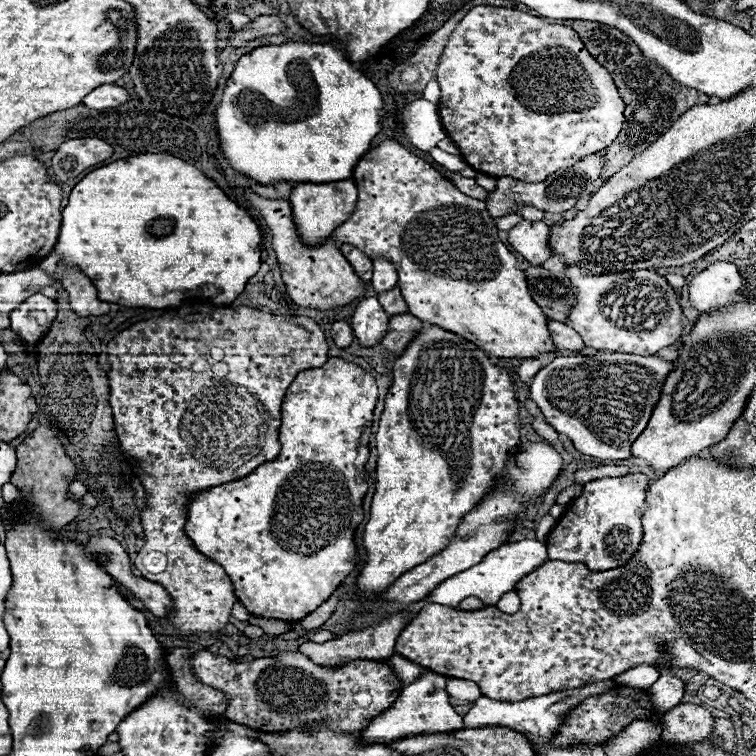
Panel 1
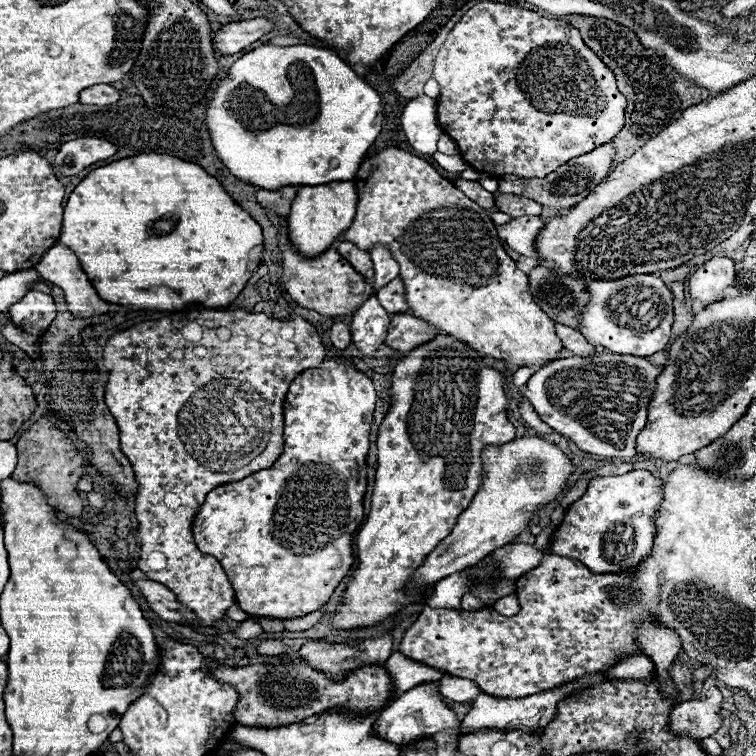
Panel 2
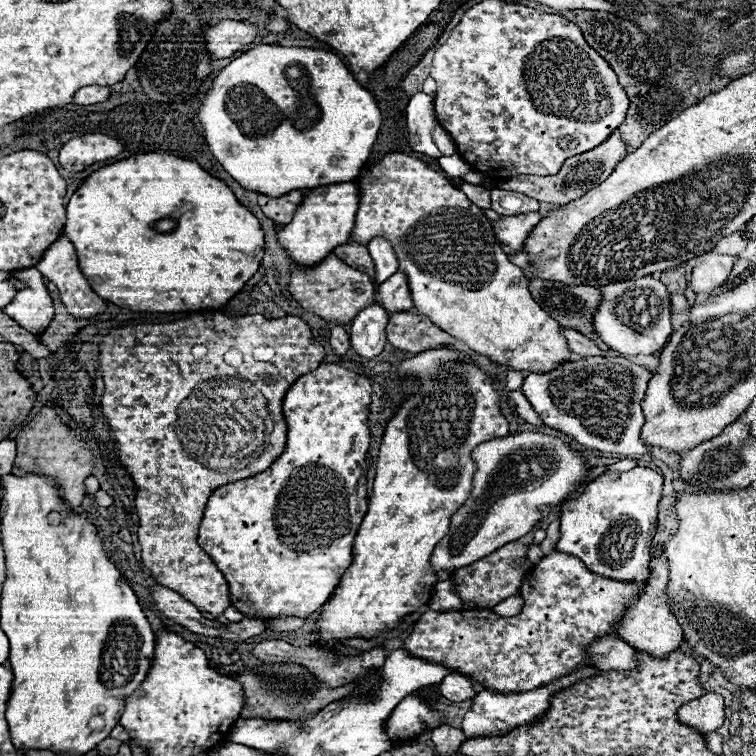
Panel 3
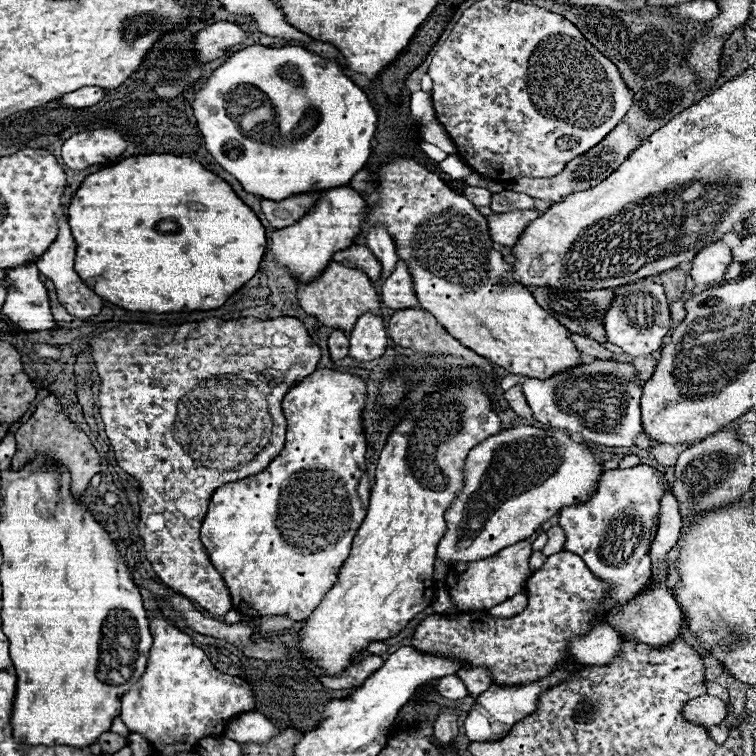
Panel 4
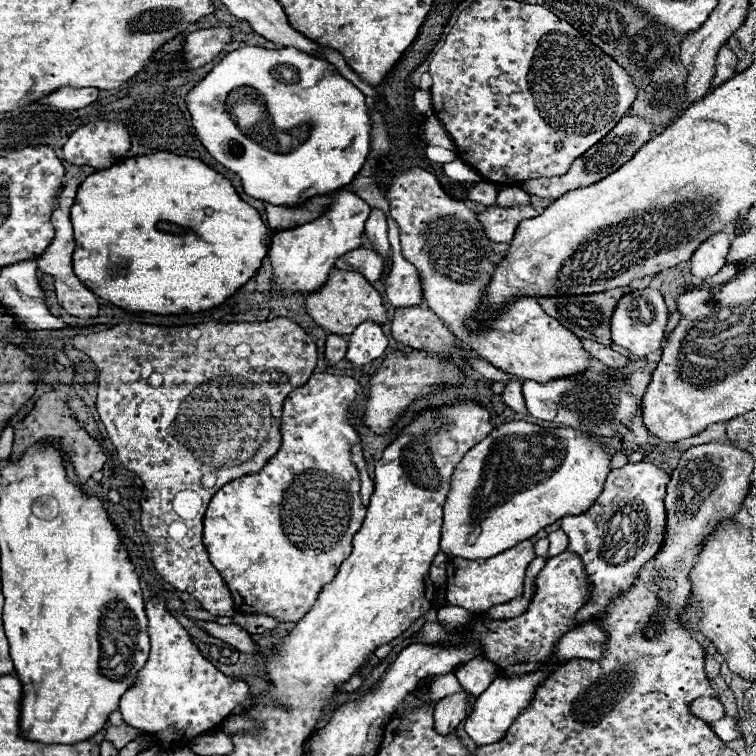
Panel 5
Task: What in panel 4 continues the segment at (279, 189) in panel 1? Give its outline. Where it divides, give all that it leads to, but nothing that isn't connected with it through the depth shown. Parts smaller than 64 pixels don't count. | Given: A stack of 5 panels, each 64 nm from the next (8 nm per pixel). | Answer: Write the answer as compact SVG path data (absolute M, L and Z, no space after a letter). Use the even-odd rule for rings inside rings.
M310 192L310 194L294 194L282 202L262 198L260 204L264 216L278 230L278 228L292 226L300 216L306 214L306 210L314 204L314 200L316 200L316 192Z

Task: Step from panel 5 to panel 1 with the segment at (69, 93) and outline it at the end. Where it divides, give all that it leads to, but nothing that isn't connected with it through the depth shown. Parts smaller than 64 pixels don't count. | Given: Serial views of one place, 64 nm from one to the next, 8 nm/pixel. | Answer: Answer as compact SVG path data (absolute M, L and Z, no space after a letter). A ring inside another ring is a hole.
M102 84L98 88L94 88L86 98L84 104L92 106L96 110L106 110L106 108L116 108L130 102L130 94L126 92L126 88L116 86L116 84Z

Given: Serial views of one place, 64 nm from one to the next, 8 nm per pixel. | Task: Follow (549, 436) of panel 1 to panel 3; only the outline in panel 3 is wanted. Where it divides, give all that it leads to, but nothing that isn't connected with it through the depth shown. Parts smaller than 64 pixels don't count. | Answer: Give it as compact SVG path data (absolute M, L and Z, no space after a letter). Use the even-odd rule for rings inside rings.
M512 392L510 394L510 398L514 400L514 404L516 404L516 412L518 412L518 416L522 416L528 424L534 424L534 426L544 426L542 422L540 422L540 418L538 418L538 414L530 408L530 402L524 398L524 394L522 392Z

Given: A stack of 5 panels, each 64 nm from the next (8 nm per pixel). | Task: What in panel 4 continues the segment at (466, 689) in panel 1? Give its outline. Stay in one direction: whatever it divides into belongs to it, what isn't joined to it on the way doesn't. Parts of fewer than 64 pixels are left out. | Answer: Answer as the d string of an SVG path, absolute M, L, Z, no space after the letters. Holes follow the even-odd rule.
M456 674L448 676L448 678L440 678L436 684L436 690L440 696L450 700L458 700L468 696L464 682Z

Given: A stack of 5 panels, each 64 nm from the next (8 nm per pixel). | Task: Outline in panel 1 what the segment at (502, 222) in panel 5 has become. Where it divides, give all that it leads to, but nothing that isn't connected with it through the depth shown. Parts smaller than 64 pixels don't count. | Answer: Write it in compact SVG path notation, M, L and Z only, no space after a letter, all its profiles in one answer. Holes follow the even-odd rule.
M522 220L518 226L514 226L508 232L508 242L530 264L542 266L552 256L552 250L548 244L548 234L550 234L550 228L544 222Z

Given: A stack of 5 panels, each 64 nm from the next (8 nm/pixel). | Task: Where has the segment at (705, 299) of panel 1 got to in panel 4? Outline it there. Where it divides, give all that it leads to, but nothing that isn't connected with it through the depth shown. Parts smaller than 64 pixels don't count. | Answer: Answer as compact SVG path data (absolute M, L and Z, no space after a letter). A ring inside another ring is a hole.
M720 240L714 246L706 246L696 254L690 276L694 278L696 286L708 288L712 284L722 282L722 276L730 264L732 264L732 254Z

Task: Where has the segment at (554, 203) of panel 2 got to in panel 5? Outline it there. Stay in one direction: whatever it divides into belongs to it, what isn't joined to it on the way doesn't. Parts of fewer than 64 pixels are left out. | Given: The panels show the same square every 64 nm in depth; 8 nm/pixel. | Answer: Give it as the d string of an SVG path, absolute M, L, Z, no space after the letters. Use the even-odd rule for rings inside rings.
M626 114L616 128L612 128L608 132L608 136L604 136L596 146L592 146L586 154L582 154L580 158L576 158L570 166L570 170L562 176L552 176L552 178L536 178L536 180L524 180L520 184L520 188L532 196L538 198L546 198L546 200L558 200L560 196L564 196L570 190L576 188L586 188L590 184L600 182L602 178L606 178L608 174L612 174L614 170L618 170L624 162L628 162L628 158L632 158L632 154L636 154L636 150L640 146L644 146L644 142L648 142L652 132L652 124L644 122L644 118L632 118L630 114Z

